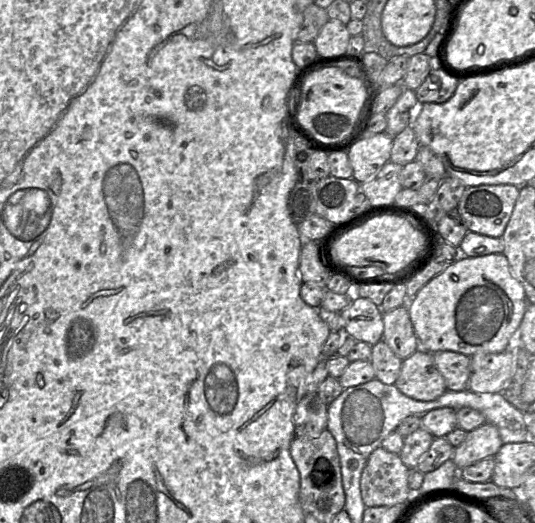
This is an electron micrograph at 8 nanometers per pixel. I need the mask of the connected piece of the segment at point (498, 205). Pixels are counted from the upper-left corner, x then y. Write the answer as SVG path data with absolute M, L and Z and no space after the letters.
M514 185L467 187L457 211L468 232L501 238L519 196L519 189Z

